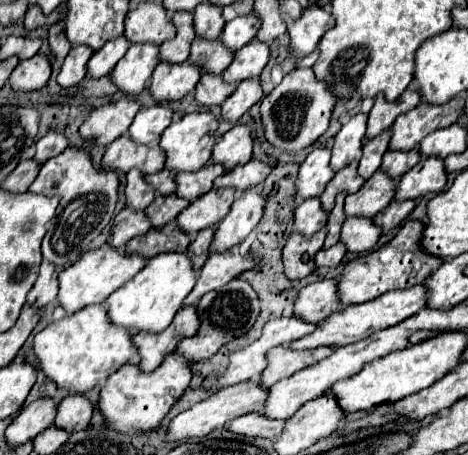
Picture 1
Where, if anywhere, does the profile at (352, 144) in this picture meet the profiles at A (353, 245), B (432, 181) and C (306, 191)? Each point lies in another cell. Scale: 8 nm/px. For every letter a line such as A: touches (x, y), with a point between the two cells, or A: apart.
A: apart
B: apart
C: touches (330, 160)

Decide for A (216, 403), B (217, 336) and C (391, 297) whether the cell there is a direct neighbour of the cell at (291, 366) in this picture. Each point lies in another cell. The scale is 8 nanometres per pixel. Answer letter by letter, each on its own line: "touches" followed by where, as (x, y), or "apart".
A: touches (262, 384)
B: apart
C: touches (311, 348)

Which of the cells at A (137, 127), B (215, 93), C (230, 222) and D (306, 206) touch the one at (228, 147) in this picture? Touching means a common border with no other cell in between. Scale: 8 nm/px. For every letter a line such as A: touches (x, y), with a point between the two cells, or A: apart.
A: apart
B: apart
C: apart
D: apart

